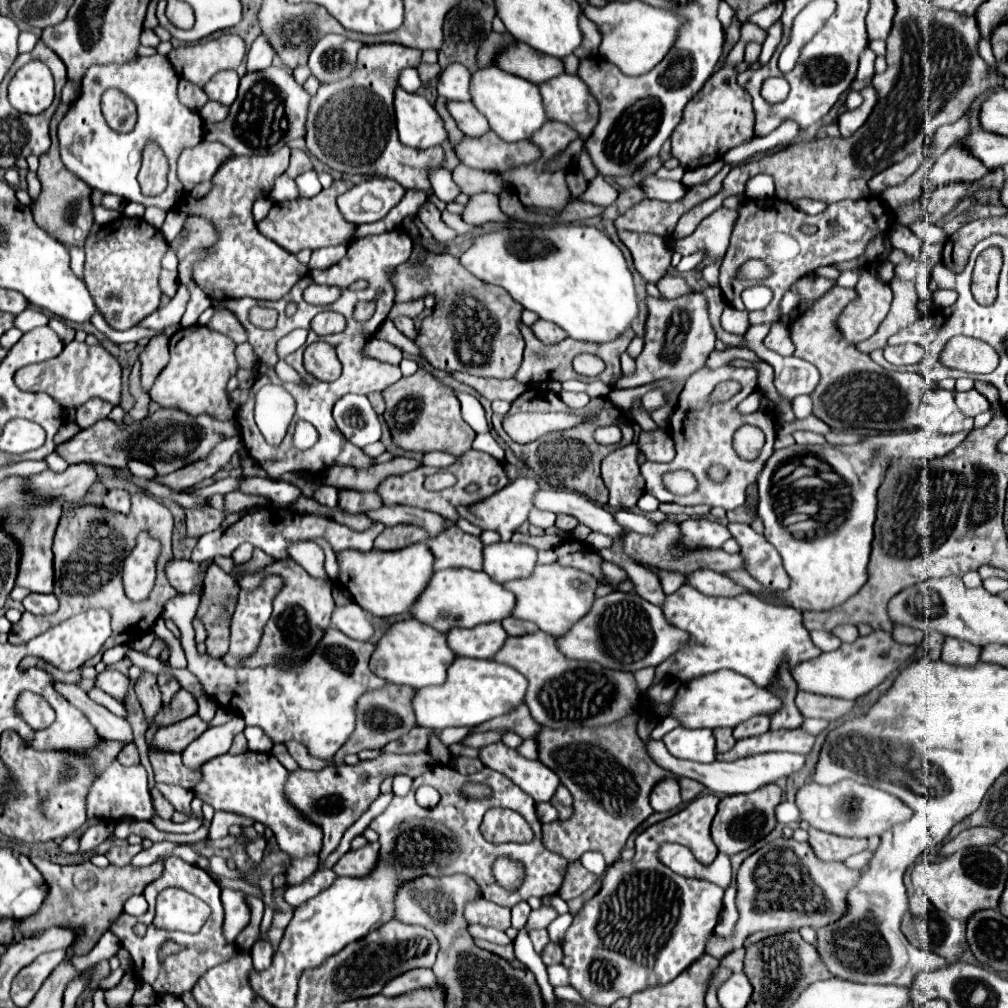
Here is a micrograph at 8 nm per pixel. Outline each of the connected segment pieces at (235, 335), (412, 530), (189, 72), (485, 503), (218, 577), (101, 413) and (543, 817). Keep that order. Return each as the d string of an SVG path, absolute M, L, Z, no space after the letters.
M226 308L216 310L214 318L208 322L208 328L230 336L236 344L242 344L242 342L248 340L248 332L244 332L244 326L240 324L240 320L236 320L236 314L228 312Z
M404 524L404 526L384 528L380 532L380 536L376 538L374 548L376 550L400 550L400 548L406 548L410 544L424 542L424 540L426 540L426 532L422 528Z
M224 34L208 42L174 48L168 54L168 60L172 62L180 78L196 84L198 88L204 88L204 84L208 84L208 80L216 72L236 70L244 56L246 56L244 40L240 36Z
M518 478L518 480L510 482L506 488L502 488L500 492L496 492L494 496L490 496L488 500L482 500L482 502L478 502L474 506L468 506L468 508L460 506L458 512L460 512L462 518L470 520L472 524L480 526L482 530L496 530L502 536L502 540L506 542L528 520L528 514L536 508L534 496L536 496L538 490L540 490L540 484L534 478Z
M218 564L208 568L204 598L200 600L196 616L208 632L206 644L210 644L210 652L216 652L216 658L222 658L230 646L228 622L236 606L238 590L238 582Z
M92 398L76 410L74 424L78 424L80 428L88 428L88 426L96 424L98 420L106 418L110 414L110 410L112 410L112 404L100 400L100 398Z
M540 803L536 805L539 819L542 823L550 823L558 820L558 811L549 803Z

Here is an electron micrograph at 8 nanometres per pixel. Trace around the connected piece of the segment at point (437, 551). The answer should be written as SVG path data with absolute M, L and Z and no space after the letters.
M456 524L446 528L436 538L428 540L428 548L432 550L436 562L436 570L444 568L470 568L470 570L482 570L482 550L484 544L478 536L462 532Z

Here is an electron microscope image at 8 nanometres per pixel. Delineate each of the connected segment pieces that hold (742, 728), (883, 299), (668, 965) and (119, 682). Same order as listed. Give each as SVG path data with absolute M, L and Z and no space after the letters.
M754 716L742 724L738 724L734 728L734 738L736 740L744 740L744 738L752 738L752 736L760 736L764 732L770 730L770 718L768 716Z
M860 264L858 274L858 298L852 300L836 320L836 328L848 344L868 340L878 330L892 304L890 284L876 280L868 264Z
M712 794L698 796L678 814L646 828L636 838L636 856L630 862L616 862L614 866L610 866L600 892L594 898L590 898L584 904L584 908L574 916L574 922L568 928L562 944L562 964L570 970L570 986L574 986L586 1000L600 1006L610 1006L614 1000L622 996L630 996L654 984L666 984L706 952L706 944L714 934L718 914L722 910L724 888L700 878L686 878L668 870L662 862L658 862L656 848L660 846L660 842L670 838L672 842L688 846L700 864L712 864L712 860L718 854L718 848L712 844L710 824L716 814L718 802L720 798Z
M106 668L102 674L98 674L96 686L100 690L104 690L106 694L114 696L116 700L124 702L128 698L128 692L130 692L130 678L114 668Z

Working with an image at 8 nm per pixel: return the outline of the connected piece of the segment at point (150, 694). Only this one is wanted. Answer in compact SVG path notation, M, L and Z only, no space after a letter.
M144 672L140 676L140 680L136 682L136 694L138 694L138 700L144 708L144 716L146 716L146 722L148 726L152 724L152 720L156 718L156 714L160 712L162 708L162 700L160 700L160 690L156 686L156 676L150 674L150 672Z

